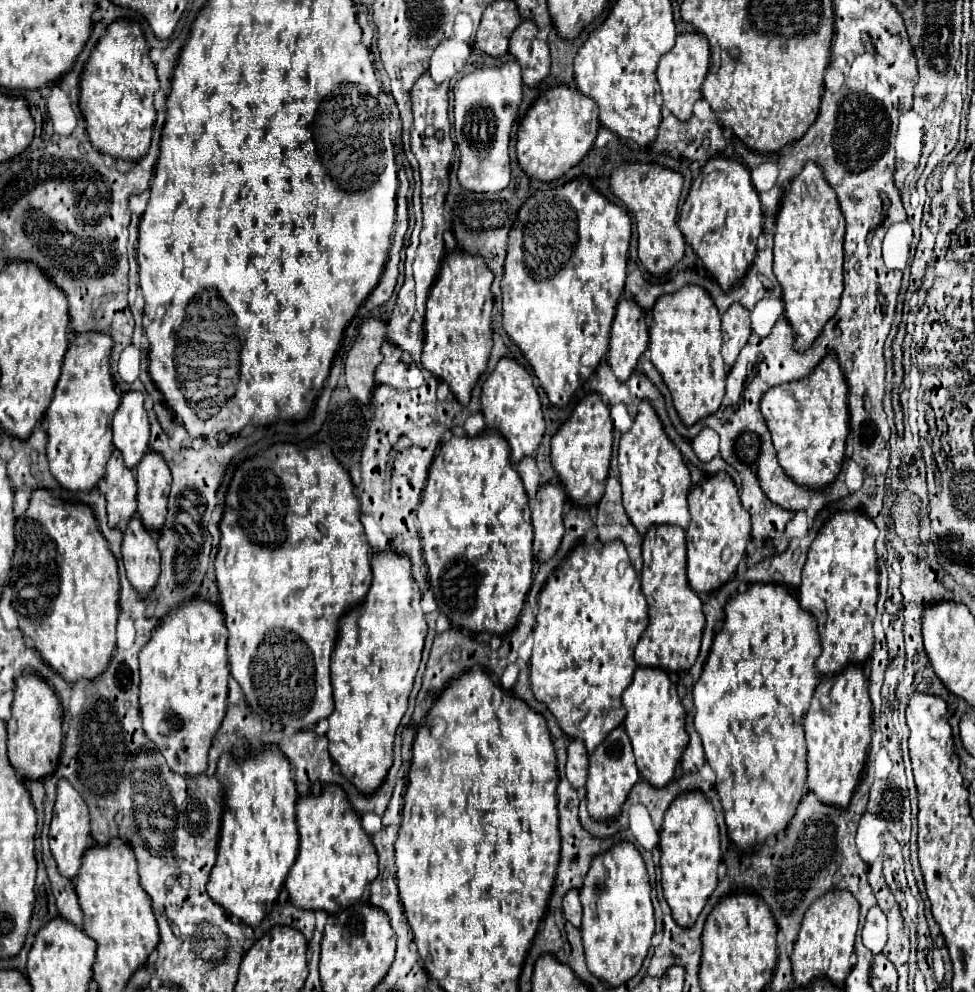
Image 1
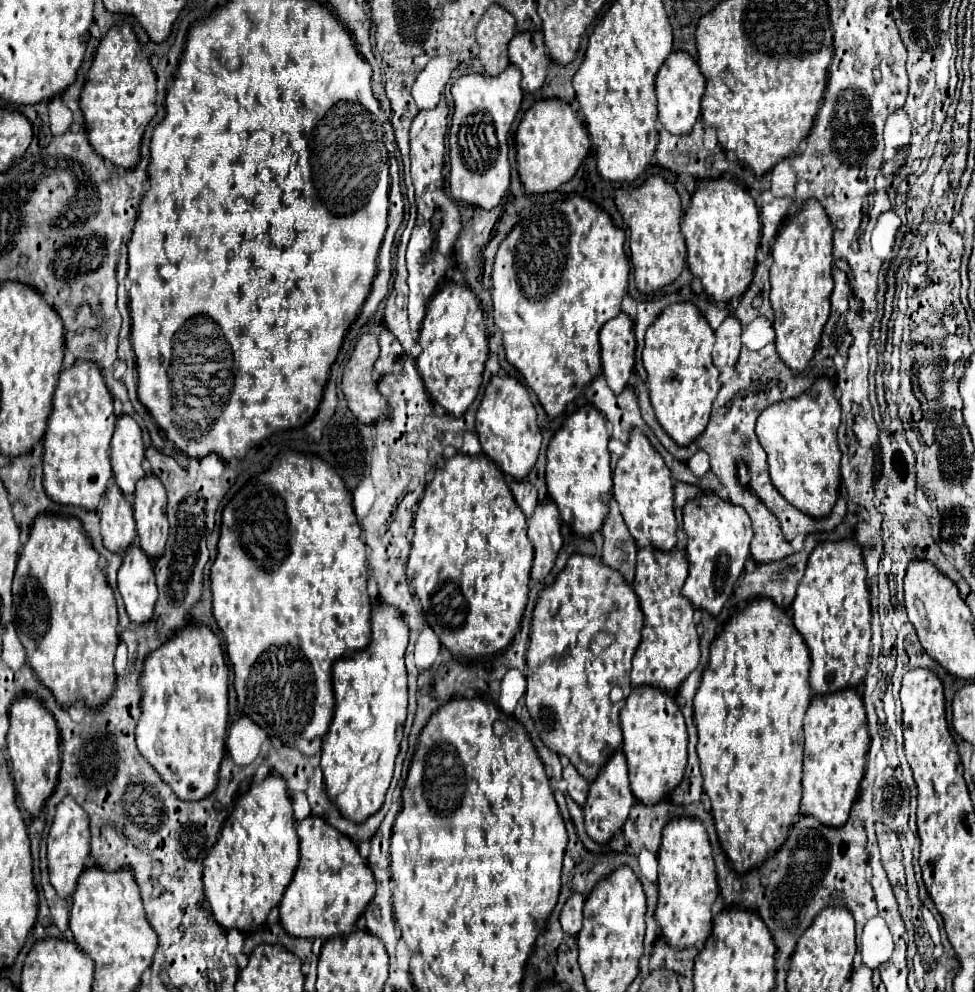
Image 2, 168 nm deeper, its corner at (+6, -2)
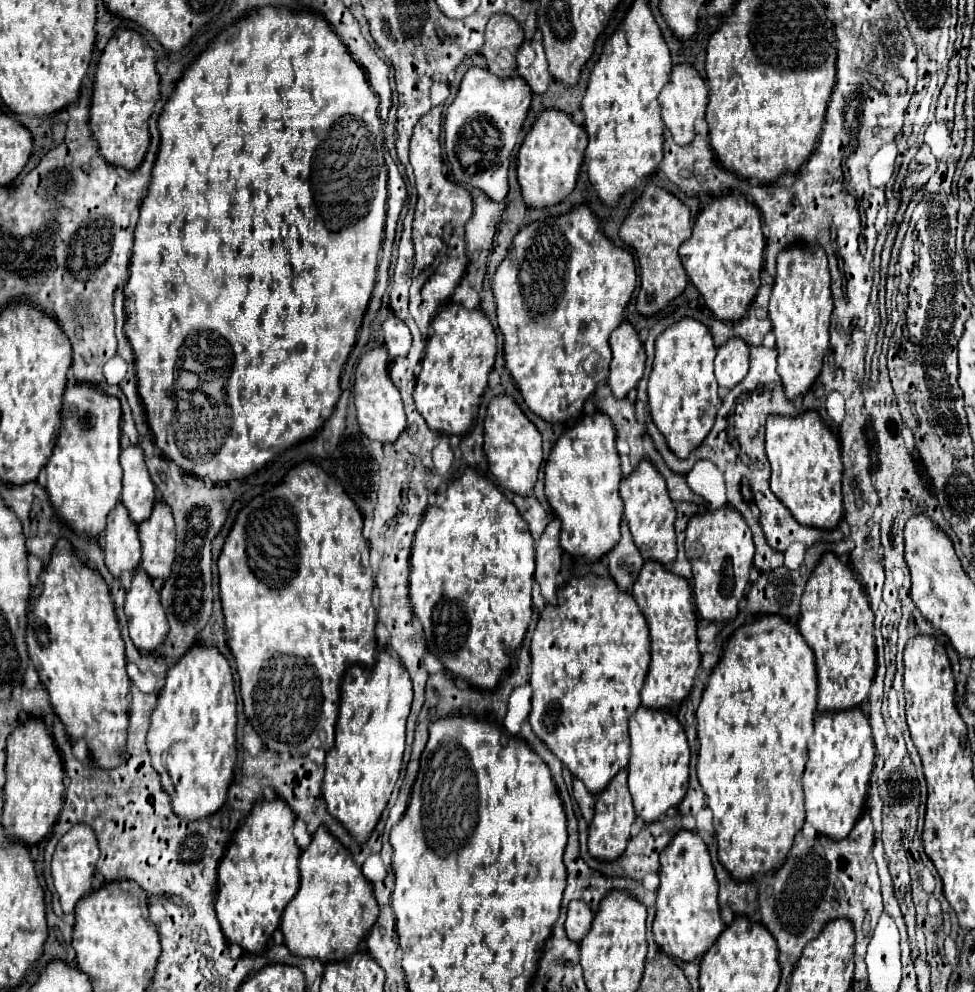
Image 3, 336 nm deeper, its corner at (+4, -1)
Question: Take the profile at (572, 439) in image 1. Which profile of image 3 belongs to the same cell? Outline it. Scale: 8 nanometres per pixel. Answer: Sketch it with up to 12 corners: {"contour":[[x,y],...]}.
{"contour":[[606,413],[554,443],[546,497],[560,547],[588,561],[620,539],[622,471]]}

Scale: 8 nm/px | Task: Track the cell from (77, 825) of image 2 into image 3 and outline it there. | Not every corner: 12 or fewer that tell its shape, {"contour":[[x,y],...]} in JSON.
{"contour":[[74,825],[58,841],[52,879],[64,913],[90,893],[100,855],[94,831]]}

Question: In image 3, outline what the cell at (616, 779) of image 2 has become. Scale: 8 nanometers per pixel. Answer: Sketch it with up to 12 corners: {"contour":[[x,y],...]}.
{"contour":[[628,771],[596,795],[588,851],[620,857],[636,819]]}

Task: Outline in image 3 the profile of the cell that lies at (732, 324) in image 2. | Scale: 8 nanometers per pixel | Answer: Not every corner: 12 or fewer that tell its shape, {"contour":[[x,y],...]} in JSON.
{"contour":[[740,337],[718,347],[722,395],[746,377],[750,347]]}

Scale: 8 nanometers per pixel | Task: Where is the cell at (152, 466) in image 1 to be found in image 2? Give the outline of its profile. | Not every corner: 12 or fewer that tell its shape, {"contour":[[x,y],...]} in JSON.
{"contour":[[140,480],[132,508],[138,546],[160,558],[170,524],[166,490]]}

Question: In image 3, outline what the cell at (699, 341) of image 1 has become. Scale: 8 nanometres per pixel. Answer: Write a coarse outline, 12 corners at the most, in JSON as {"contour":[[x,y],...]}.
{"contour":[[682,317],[660,333],[650,413],[686,459],[720,403],[716,345]]}

